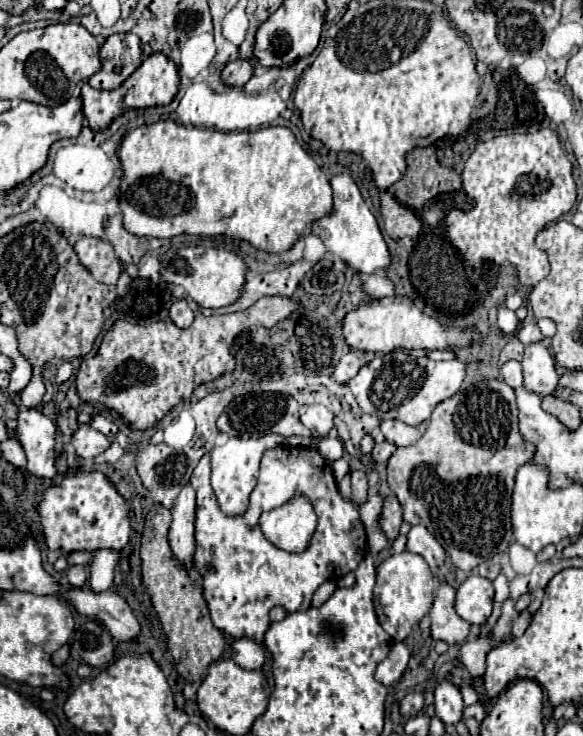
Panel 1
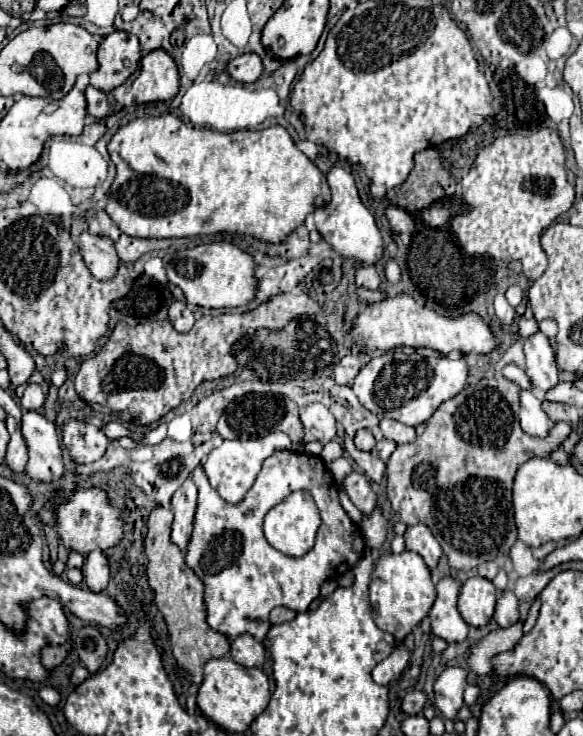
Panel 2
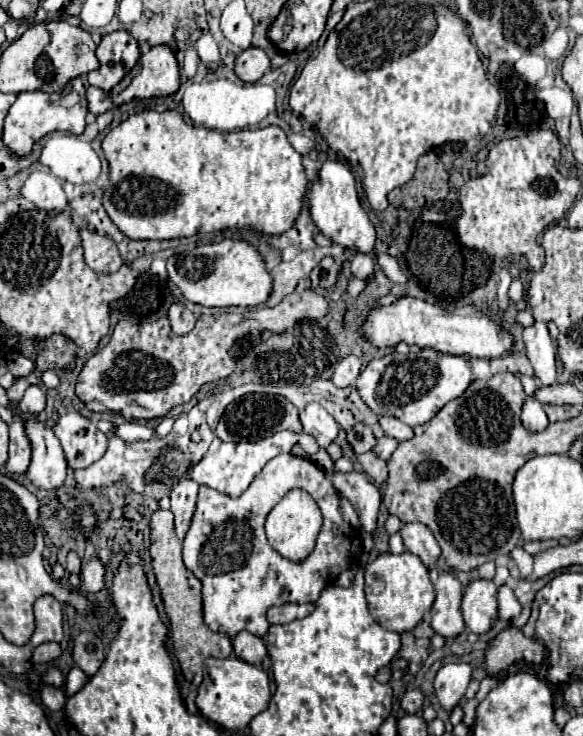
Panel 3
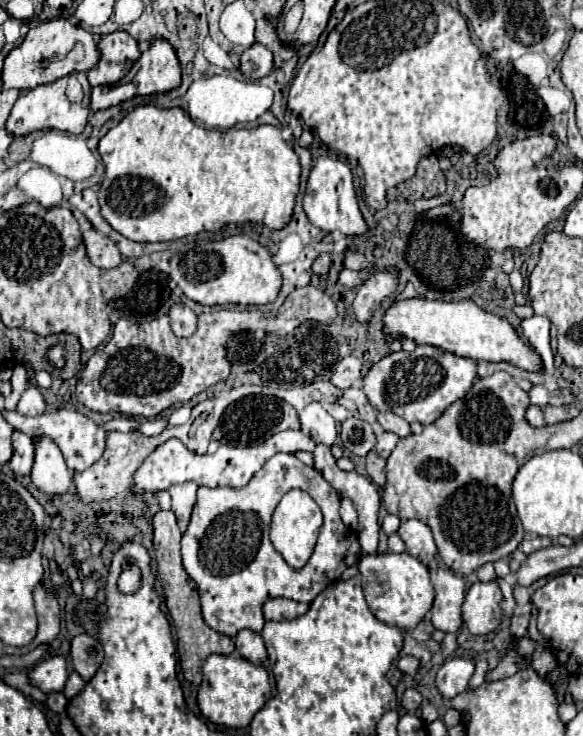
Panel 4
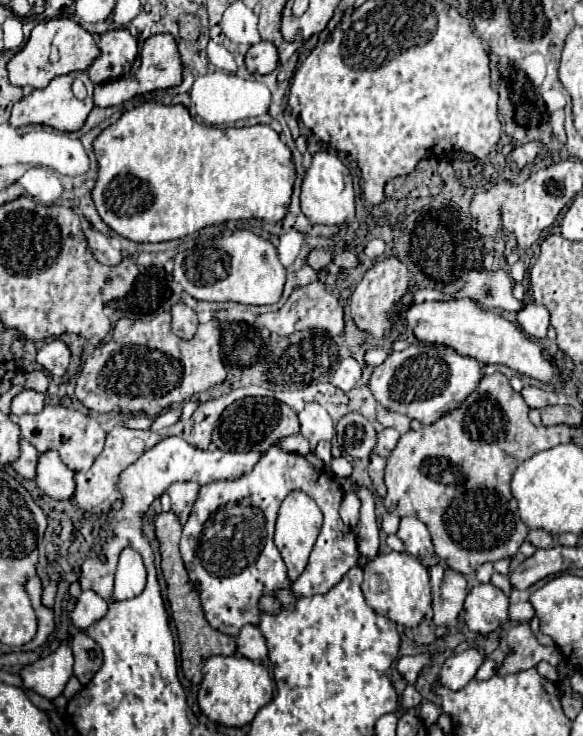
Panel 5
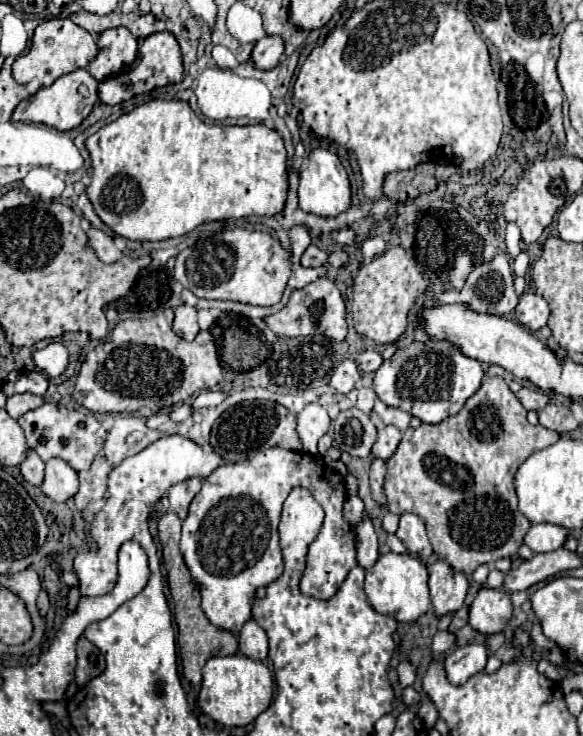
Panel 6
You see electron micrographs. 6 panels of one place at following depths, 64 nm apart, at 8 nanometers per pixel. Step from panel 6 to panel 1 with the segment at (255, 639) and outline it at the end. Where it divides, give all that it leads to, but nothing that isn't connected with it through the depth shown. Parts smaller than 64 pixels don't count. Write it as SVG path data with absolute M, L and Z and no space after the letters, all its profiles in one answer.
M240 638L232 644L232 660L246 670L258 670L262 668L264 660L266 660L266 650L262 644L248 640L248 638Z

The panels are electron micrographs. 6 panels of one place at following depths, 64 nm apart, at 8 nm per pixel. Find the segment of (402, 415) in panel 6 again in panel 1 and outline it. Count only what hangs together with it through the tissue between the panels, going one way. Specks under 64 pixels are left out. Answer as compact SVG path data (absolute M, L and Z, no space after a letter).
M382 420L380 430L382 430L384 438L396 446L410 446L420 438L418 428L408 426L400 420Z

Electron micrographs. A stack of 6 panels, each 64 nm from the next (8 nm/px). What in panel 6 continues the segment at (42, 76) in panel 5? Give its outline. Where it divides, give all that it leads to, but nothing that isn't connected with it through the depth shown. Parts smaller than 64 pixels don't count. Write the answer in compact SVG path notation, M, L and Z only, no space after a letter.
M48 18L38 24L34 38L32 38L32 48L28 50L28 54L16 58L16 62L12 66L12 74L14 74L16 82L20 82L20 84L28 84L30 80L38 78L42 86L50 86L60 76L64 76L76 68L86 68L96 58L96 54L98 54L98 46L90 32L76 26L72 20Z

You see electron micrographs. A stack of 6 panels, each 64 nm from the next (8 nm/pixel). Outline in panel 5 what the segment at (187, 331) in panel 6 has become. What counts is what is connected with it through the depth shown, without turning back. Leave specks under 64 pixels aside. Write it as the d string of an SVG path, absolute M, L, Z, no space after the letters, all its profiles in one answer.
M182 302L176 304L172 308L172 332L184 340L190 340L196 334L196 328L198 328L196 312Z

